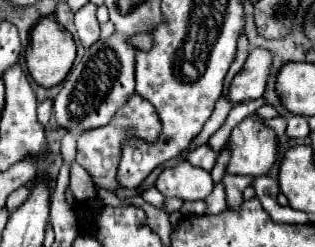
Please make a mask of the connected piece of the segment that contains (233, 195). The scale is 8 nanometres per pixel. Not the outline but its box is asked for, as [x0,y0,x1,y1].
[223,174,253,210]

